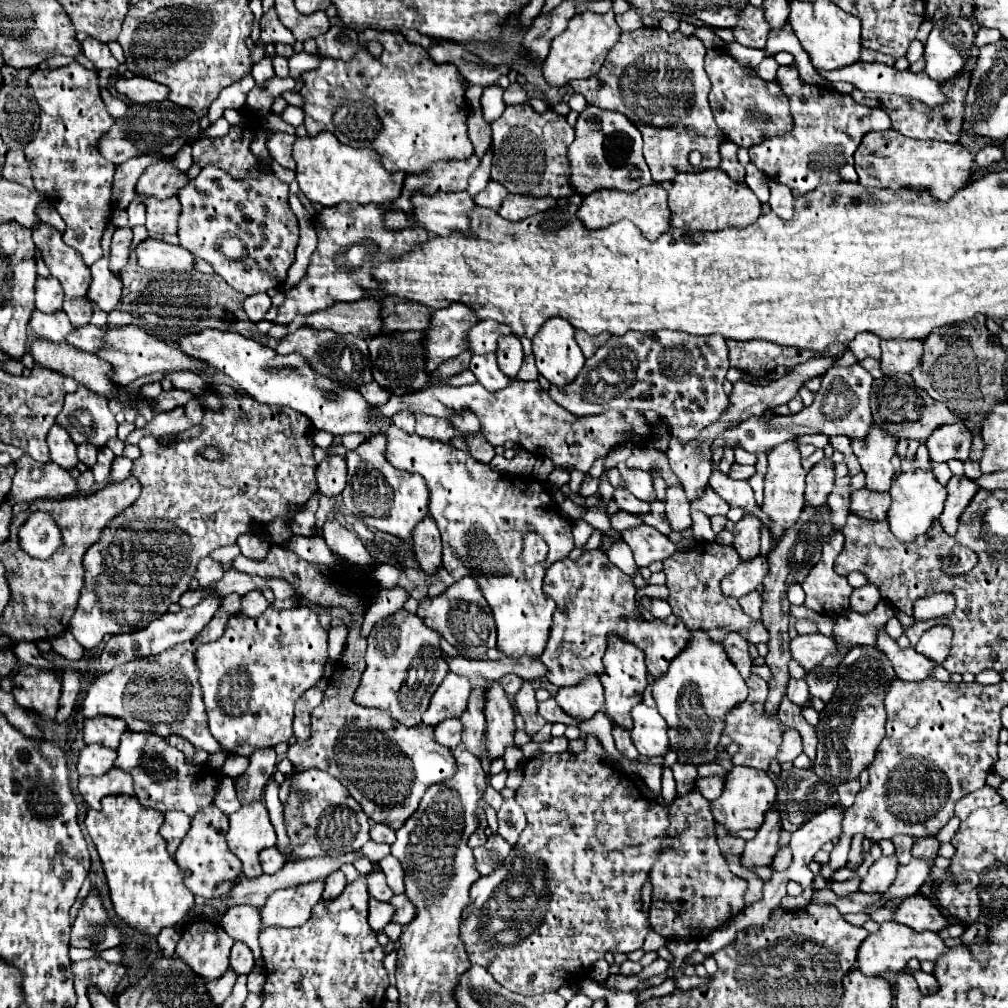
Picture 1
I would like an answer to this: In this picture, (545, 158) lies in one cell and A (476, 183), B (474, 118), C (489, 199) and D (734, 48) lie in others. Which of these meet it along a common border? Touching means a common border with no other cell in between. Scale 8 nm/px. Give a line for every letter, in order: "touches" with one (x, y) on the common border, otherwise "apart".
A: touches (491, 163)
B: touches (491, 135)
C: touches (501, 184)
D: apart

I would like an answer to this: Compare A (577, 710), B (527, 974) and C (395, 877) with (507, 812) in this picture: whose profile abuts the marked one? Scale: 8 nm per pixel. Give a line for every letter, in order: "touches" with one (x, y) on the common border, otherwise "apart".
A: apart
B: touches (525, 818)
C: apart

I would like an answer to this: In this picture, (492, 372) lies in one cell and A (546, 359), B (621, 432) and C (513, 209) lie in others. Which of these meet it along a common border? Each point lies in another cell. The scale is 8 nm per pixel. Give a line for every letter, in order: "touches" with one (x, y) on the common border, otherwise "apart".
A: apart
B: touches (490, 390)
C: apart

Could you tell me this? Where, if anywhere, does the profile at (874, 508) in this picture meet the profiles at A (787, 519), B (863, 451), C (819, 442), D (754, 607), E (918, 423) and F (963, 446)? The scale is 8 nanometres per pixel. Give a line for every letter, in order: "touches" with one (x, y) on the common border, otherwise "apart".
A: apart
B: touches (874, 492)
C: apart
D: apart
E: apart
F: apart

